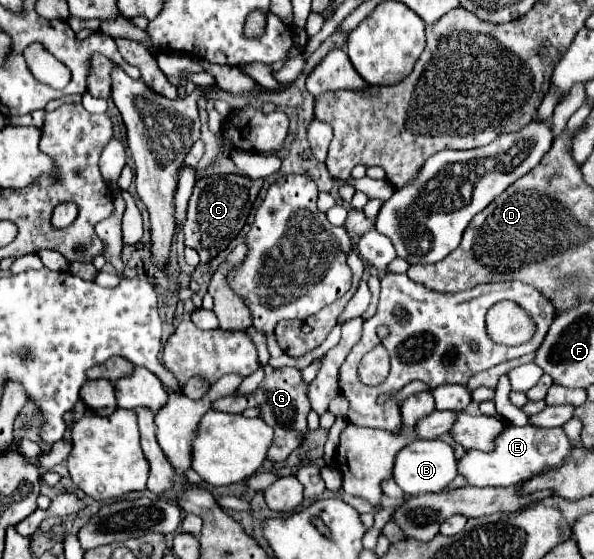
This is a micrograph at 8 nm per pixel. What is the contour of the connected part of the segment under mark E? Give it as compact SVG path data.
M508 425L496 439L492 451L476 451L470 449L458 459L458 475L466 479L472 487L508 487L518 481L528 481L534 475L556 467L564 461L564 457L570 453L572 443L564 435L560 427L556 429L544 429L534 425L524 427L512 427Z

